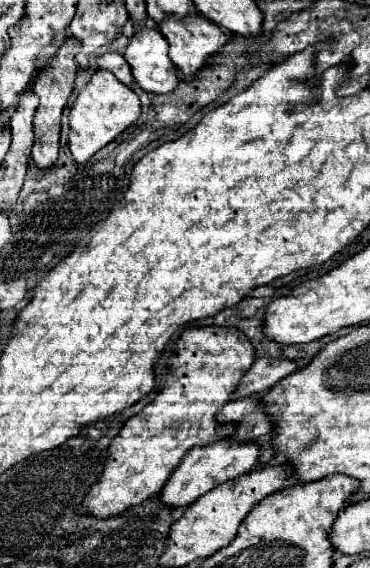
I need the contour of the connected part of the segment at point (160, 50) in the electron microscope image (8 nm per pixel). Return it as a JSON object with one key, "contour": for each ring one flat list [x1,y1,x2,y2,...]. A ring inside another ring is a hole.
{"contour":[[141,29,133,35,125,49,125,59,131,65,137,85,155,95,173,93,179,85,177,67,167,55,167,39,159,29]]}

